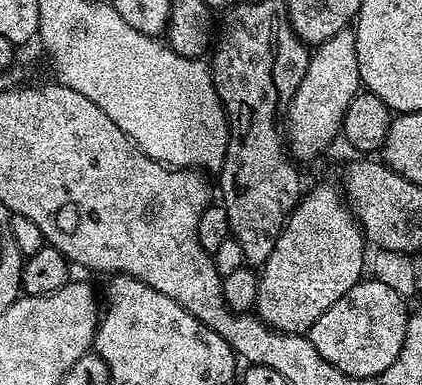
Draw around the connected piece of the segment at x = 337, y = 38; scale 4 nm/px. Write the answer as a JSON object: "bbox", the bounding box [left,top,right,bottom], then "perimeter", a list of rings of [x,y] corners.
{"bbox":[284,27,361,161],"perimeter":[[[349,27],[341,28],[311,51],[308,70],[304,70],[304,78],[300,78],[300,86],[296,86],[296,94],[284,117],[284,136],[295,161],[314,160],[334,139],[339,139],[342,115],[348,110],[348,102],[360,91],[361,82],[356,38]]]}

